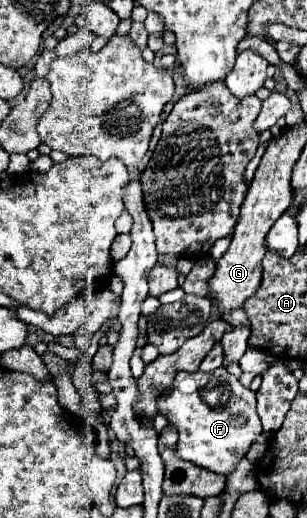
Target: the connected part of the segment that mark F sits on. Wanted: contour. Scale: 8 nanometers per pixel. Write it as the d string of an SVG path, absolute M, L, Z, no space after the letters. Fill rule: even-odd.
M223 366L213 370L213 374L179 372L175 378L175 388L167 396L161 396L159 412L167 416L169 424L173 424L179 430L177 454L183 460L189 460L201 468L207 468L223 476L229 476L237 468L237 464L247 456L251 444L263 432L259 416L255 412L255 392L241 386L241 382L235 376L231 376ZM211 380L219 380L227 384L227 388L231 390L227 406L211 408L203 400L205 384L209 384Z

